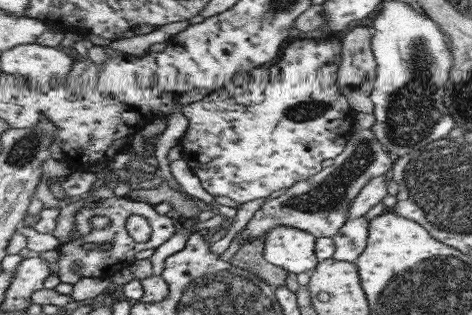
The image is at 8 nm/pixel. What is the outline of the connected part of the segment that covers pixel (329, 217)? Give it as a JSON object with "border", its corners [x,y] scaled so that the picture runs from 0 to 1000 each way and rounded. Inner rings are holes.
{"border":[[[790,406],[752,413],[727,486],[708,502],[701,527],[676,552],[631,578],[583,635],[557,648],[521,714],[508,749],[508,775],[532,759],[564,752],[587,717],[612,717],[646,730],[680,752],[708,752],[735,705],[744,651],[786,571],[820,552],[833,533],[831,492],[799,444]]]}

